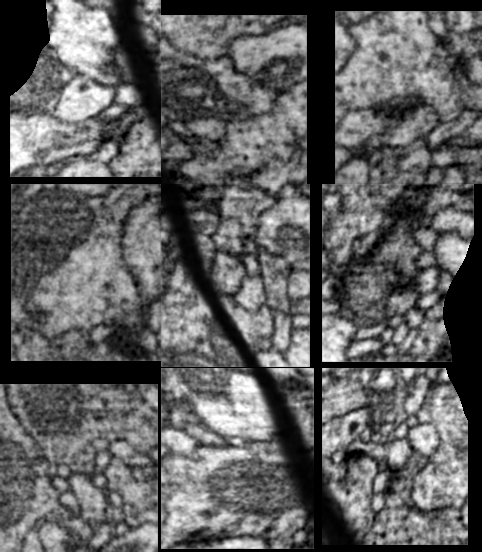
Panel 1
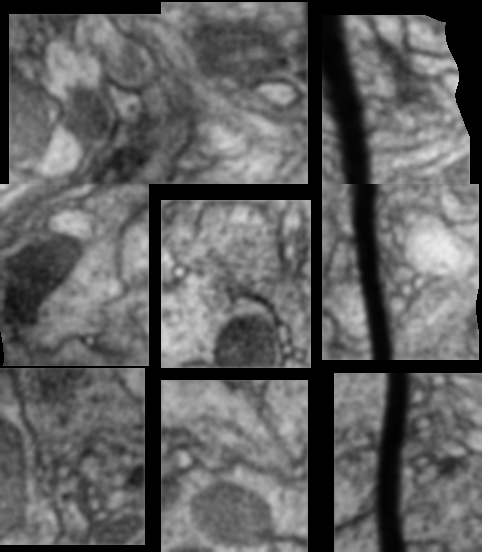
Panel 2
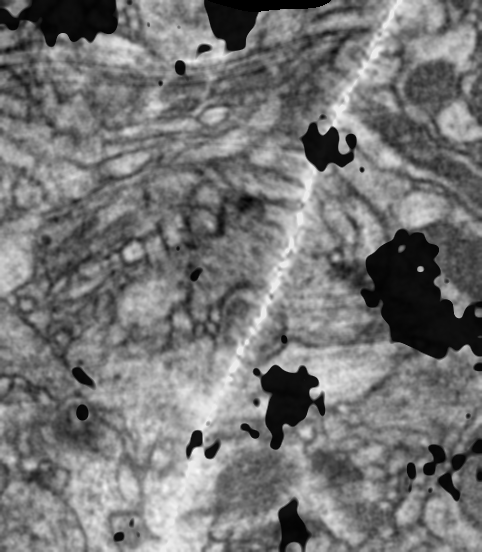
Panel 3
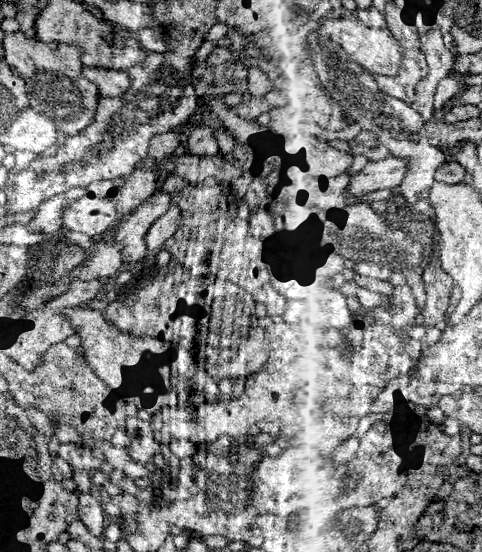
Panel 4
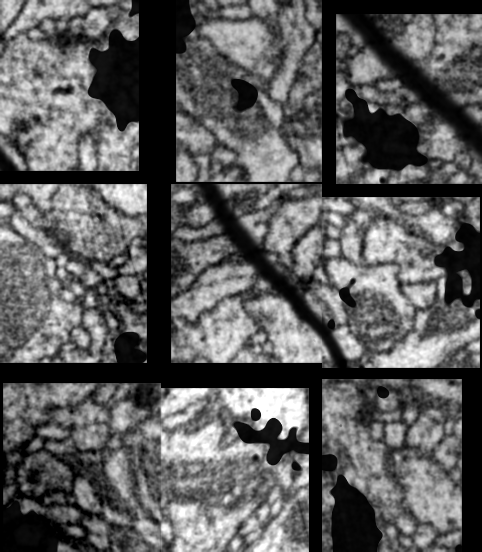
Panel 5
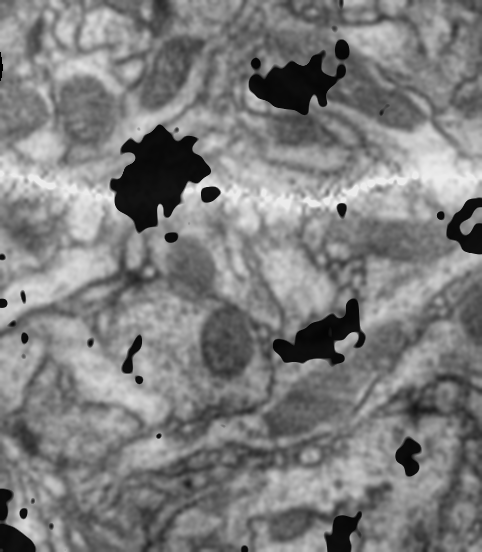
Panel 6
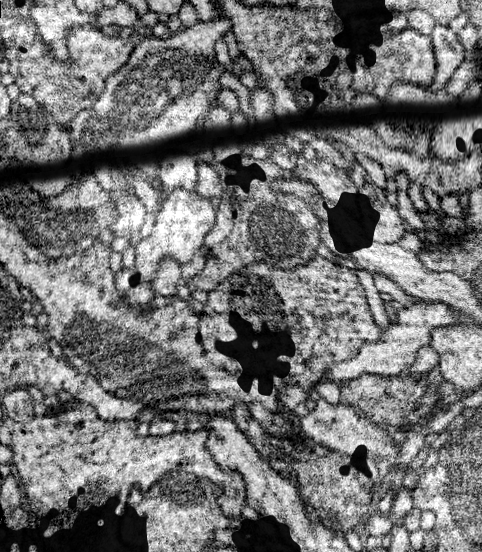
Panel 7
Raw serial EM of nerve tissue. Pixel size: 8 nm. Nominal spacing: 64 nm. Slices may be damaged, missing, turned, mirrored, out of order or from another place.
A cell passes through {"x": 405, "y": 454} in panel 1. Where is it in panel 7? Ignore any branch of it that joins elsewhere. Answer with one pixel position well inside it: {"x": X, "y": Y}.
{"x": 11, "y": 497}

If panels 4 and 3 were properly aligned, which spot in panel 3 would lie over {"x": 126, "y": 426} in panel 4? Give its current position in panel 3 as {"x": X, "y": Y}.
{"x": 361, "y": 421}

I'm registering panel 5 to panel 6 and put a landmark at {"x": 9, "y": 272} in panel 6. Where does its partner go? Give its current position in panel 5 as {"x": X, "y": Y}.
{"x": 204, "y": 259}

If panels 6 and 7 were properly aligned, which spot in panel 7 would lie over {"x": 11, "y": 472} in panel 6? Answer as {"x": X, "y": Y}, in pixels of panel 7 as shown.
{"x": 450, "y": 437}

